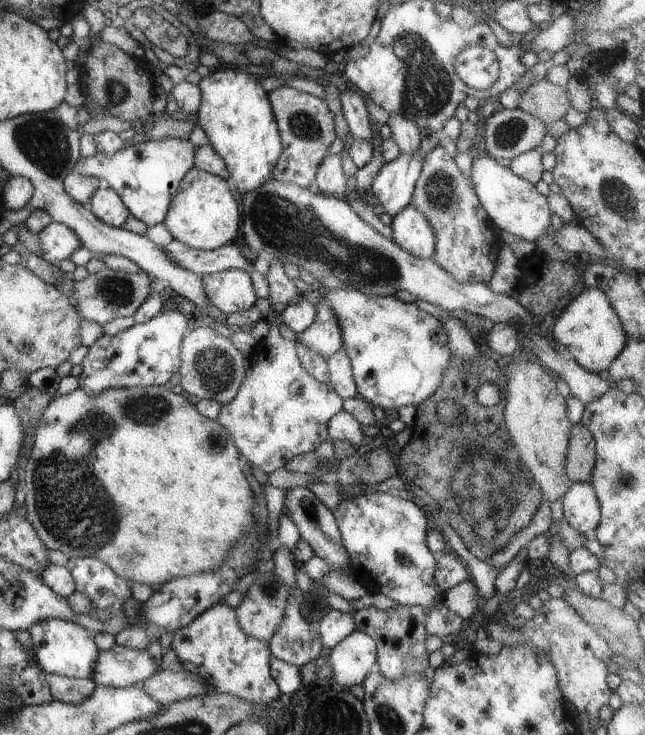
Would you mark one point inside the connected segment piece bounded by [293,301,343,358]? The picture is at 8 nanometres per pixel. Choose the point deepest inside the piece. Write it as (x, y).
(324, 336)

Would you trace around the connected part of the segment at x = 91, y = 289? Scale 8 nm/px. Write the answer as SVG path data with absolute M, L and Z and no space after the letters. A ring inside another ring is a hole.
M105 267L99 272L88 274L86 278L79 282L74 282L76 286L72 288L74 298L76 298L77 314L81 320L88 322L96 322L96 324L104 325L116 318L133 317L136 310L146 302L146 298L150 296L152 291L152 277L147 273L128 274L122 271L110 270Z

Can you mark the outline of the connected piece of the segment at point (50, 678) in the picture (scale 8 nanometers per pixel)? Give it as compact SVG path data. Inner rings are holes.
M45 671L42 678L48 682L48 688L50 688L54 701L66 704L81 704L92 695L96 688L96 685L90 680L58 676Z

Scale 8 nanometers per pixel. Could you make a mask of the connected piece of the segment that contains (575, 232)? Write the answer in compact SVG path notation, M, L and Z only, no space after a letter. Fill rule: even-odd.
M570 222L570 224L564 224L553 240L566 253L588 252L592 258L604 259L606 257L604 246L588 230L579 226L578 223Z

